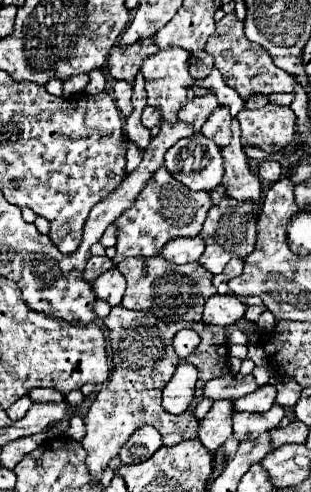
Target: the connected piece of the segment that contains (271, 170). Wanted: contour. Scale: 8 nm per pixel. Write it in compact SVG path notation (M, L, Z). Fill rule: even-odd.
M261 161L257 165L257 173L265 183L275 183L283 175L283 167L277 161Z

